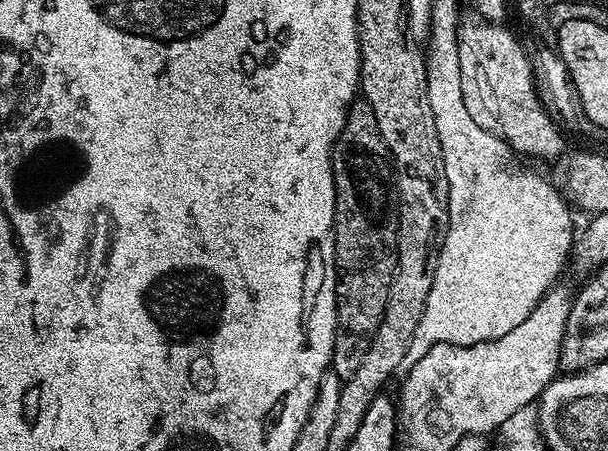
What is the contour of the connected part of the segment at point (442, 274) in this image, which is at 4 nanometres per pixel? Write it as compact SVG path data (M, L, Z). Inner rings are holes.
M472 120L471 154L479 154L479 150L483 150L483 146L475 146L475 138L479 138L479 142L487 138L487 146L491 146L491 154L495 154L495 158L487 158L487 162L483 162L483 170L467 170L467 166L459 166L463 150L459 150L459 134L455 134L455 130L447 130L447 142L441 142L445 176L449 180L449 228L437 260L433 288L429 288L429 300L425 300L425 312L421 312L421 324L417 324L409 352L405 352L403 366L407 368L421 360L429 348L442 342L472 346L497 340L505 336L506 331L513 332L516 322L523 321L543 295L560 281L559 273L566 262L568 265L577 237L577 230L571 227L572 207L563 206L565 198L558 189L555 191L545 179L527 172L507 170L507 143L481 128L477 120ZM517 298L525 298L525 304L519 304L515 301Z

